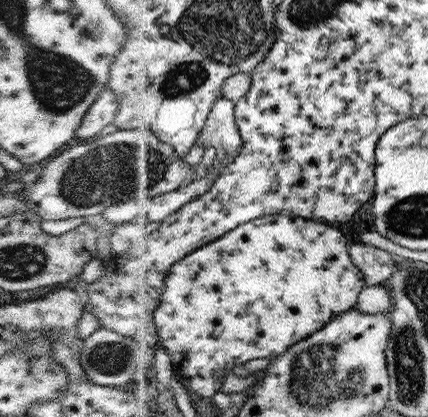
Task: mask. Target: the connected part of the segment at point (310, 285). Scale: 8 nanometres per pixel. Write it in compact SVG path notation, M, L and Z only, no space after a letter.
M289 214L264 216L241 225L208 246L192 252L187 258L180 260L172 270L173 272L170 272L171 276L167 280L165 300L161 300L163 304L157 310L157 326L159 326L162 343L167 346L167 348L163 348L165 368L168 371L176 371L177 375L183 376L180 382L190 386L191 391L207 400L222 390L224 378L233 374L235 366L247 364L255 358L274 360L278 356L284 355L294 344L325 328L336 316L355 309L360 302L361 293L367 287L366 276L351 256L349 238L345 236L343 230L339 229L339 226L325 220L309 220L307 217L295 217Z

